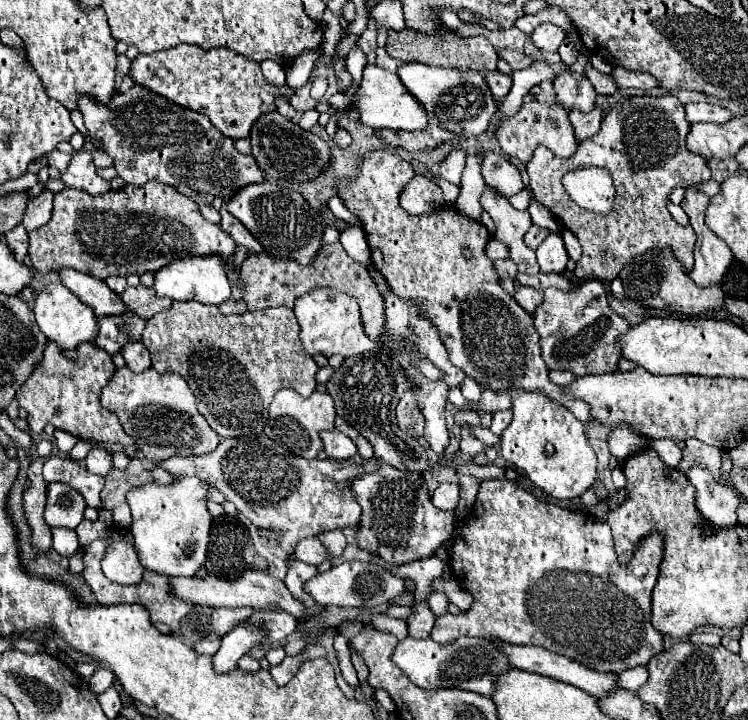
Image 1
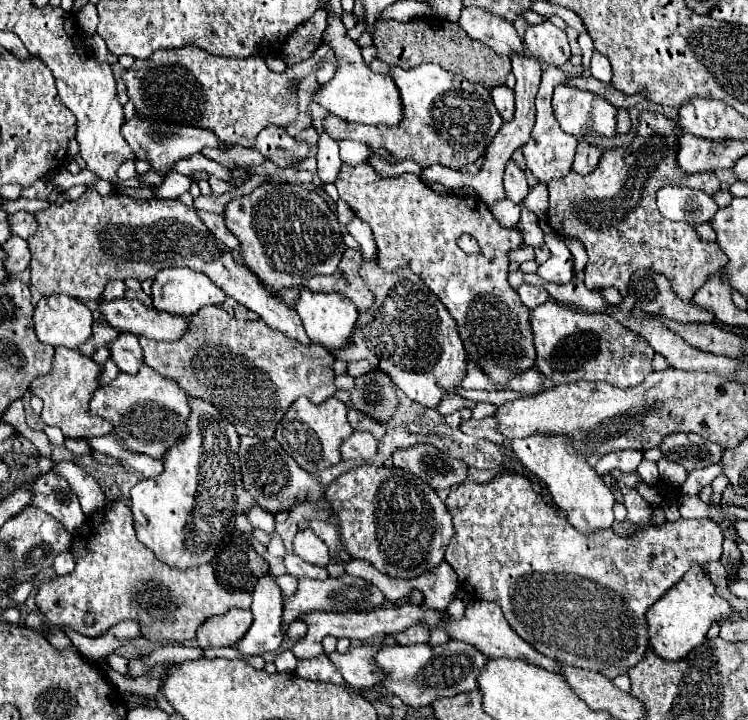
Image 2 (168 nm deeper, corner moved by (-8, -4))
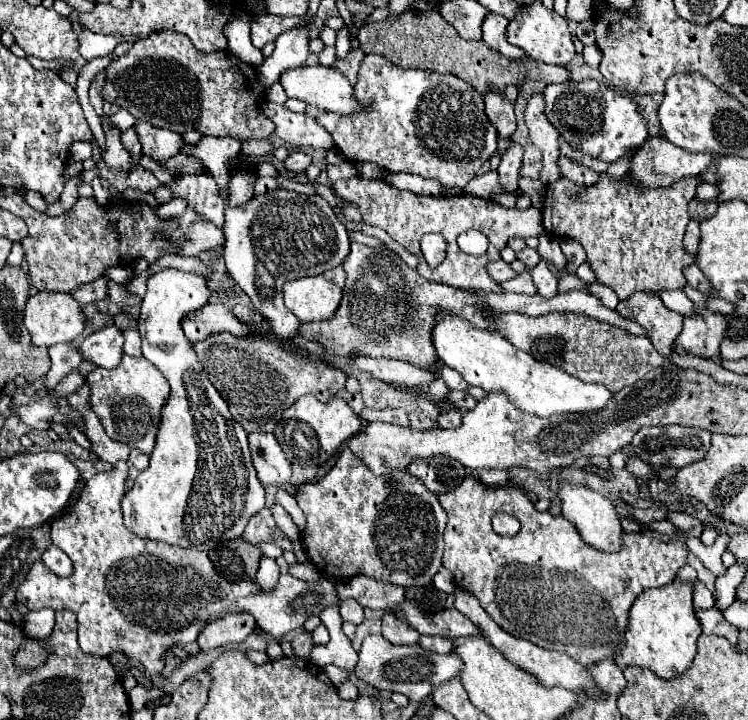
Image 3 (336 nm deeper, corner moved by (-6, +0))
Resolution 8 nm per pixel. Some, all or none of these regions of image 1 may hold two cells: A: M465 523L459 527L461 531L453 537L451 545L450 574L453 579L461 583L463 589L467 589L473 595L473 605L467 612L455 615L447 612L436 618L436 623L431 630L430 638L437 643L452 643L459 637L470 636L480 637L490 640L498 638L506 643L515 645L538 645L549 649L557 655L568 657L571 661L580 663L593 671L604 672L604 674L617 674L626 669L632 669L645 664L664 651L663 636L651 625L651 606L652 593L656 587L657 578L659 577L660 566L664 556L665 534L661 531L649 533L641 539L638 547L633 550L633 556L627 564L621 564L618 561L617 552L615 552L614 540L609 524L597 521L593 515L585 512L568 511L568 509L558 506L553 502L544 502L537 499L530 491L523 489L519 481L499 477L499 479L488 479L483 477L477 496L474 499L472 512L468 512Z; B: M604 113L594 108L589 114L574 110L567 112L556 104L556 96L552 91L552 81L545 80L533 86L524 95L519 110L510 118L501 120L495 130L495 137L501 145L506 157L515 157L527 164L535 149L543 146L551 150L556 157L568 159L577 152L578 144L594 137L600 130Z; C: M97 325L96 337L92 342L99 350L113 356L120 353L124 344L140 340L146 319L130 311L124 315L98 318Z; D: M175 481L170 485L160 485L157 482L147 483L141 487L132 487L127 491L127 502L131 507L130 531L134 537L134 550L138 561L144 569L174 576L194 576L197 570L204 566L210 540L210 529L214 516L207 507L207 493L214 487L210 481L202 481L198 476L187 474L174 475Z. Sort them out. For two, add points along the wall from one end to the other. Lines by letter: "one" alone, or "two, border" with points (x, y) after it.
A: one
B: two, border (570, 112), (568, 120), (574, 132), (575, 140), (578, 143)
C: one
D: one

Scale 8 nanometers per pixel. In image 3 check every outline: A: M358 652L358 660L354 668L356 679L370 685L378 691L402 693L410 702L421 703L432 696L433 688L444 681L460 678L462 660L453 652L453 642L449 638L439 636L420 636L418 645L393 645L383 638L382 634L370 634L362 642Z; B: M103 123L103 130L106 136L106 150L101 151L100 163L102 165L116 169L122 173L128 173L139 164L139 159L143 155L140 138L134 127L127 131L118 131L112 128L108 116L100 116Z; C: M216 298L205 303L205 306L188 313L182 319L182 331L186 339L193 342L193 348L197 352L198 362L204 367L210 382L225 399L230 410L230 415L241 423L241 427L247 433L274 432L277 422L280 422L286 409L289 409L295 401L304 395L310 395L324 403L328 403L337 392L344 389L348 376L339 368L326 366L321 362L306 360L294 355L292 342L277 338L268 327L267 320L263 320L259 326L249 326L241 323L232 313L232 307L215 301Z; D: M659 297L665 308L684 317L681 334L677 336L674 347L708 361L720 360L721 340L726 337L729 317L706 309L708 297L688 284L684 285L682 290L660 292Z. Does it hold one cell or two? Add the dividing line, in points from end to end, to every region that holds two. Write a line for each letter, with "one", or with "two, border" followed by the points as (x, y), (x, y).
A: two, border (418, 644), (426, 650), (432, 650), (438, 654), (452, 652)
B: two, border (121, 132), (119, 136), (120, 142), (131, 157), (130, 169)
C: two, border (253, 327), (255, 332), (247, 337), (239, 337), (221, 332), (193, 343)
D: two, border (682, 289), (682, 292), (695, 308), (694, 314), (684, 318)

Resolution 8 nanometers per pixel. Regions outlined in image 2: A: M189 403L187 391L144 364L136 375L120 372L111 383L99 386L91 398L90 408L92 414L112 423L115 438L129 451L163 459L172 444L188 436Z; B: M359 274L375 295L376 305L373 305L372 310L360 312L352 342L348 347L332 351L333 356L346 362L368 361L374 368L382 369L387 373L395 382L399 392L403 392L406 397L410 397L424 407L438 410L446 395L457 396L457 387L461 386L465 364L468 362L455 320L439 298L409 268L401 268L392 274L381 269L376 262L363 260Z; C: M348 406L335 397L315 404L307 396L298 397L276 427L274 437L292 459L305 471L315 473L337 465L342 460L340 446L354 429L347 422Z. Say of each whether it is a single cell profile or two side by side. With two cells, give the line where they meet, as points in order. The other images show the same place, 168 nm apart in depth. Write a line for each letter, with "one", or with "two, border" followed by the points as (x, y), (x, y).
A: one
B: one
C: one

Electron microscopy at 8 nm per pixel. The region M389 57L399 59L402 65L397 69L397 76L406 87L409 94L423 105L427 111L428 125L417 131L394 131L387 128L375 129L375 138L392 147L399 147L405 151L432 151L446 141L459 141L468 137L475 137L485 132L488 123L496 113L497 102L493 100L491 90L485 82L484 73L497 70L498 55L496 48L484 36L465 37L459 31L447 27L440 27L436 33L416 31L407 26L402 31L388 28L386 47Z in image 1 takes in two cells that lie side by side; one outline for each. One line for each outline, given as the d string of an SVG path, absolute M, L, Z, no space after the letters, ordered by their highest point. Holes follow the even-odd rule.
M407 26L402 31L388 28L386 47L389 57L399 59L402 63L423 63L437 67L455 68L460 71L477 71L479 73L497 70L498 55L496 48L484 36L465 37L459 31L447 27L440 27L436 33L416 31Z
M410 62L399 66L396 74L406 87L406 91L415 96L427 111L428 125L417 131L375 129L375 138L386 145L410 152L432 151L446 141L459 141L481 135L487 129L493 113L496 113L497 102L493 100L484 73Z

